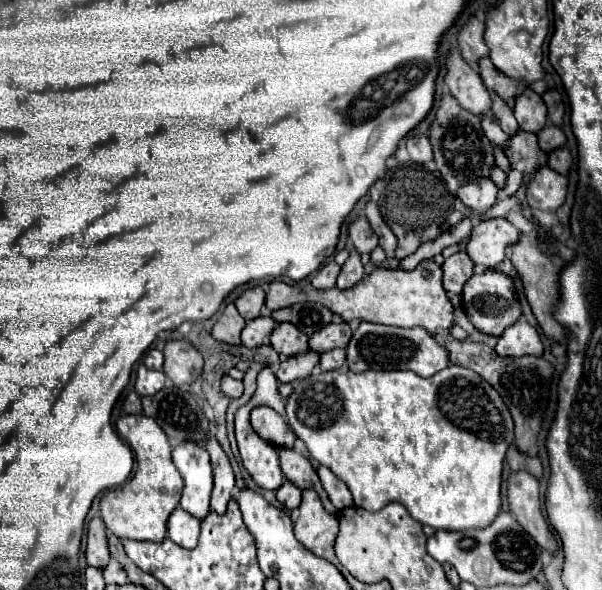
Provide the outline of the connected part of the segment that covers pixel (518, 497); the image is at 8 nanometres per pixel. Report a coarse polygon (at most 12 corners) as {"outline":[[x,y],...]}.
{"outline":[[509,476],[511,514],[549,554],[559,548],[541,512],[539,480]]}

